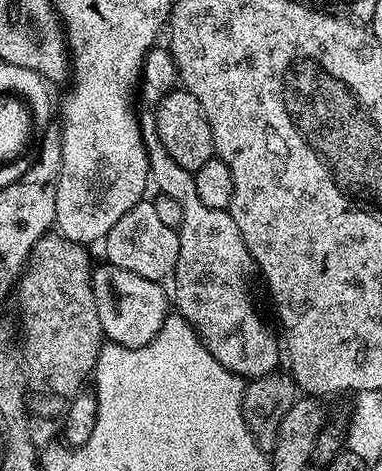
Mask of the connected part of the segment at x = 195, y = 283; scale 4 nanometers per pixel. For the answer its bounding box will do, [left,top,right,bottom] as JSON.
[139,113,283,380]

